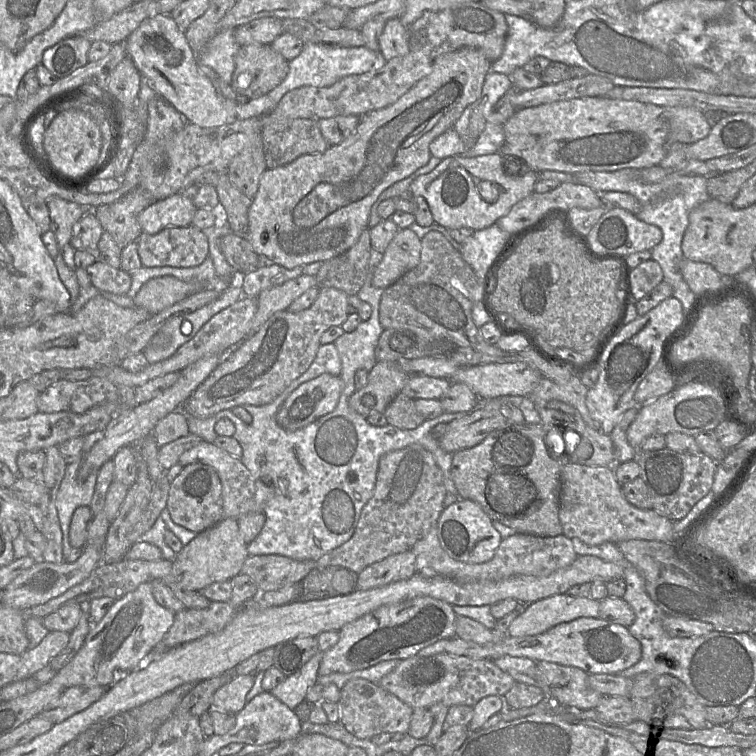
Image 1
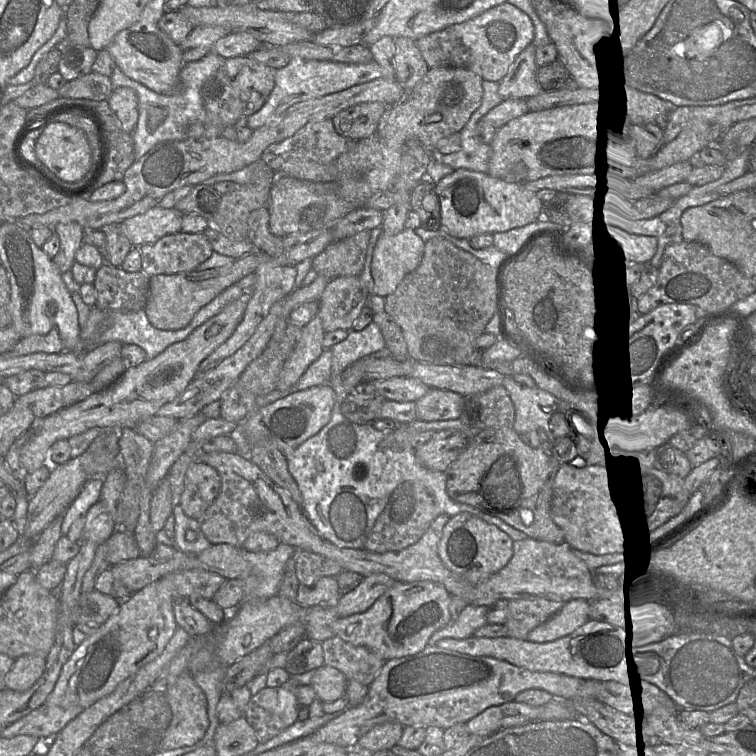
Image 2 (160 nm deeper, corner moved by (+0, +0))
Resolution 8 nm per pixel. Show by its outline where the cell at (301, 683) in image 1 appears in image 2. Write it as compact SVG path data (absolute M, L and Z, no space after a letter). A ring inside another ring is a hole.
M293 679L277 688L267 688L252 695L244 717L252 726L259 743L265 743L297 721L300 704Z

